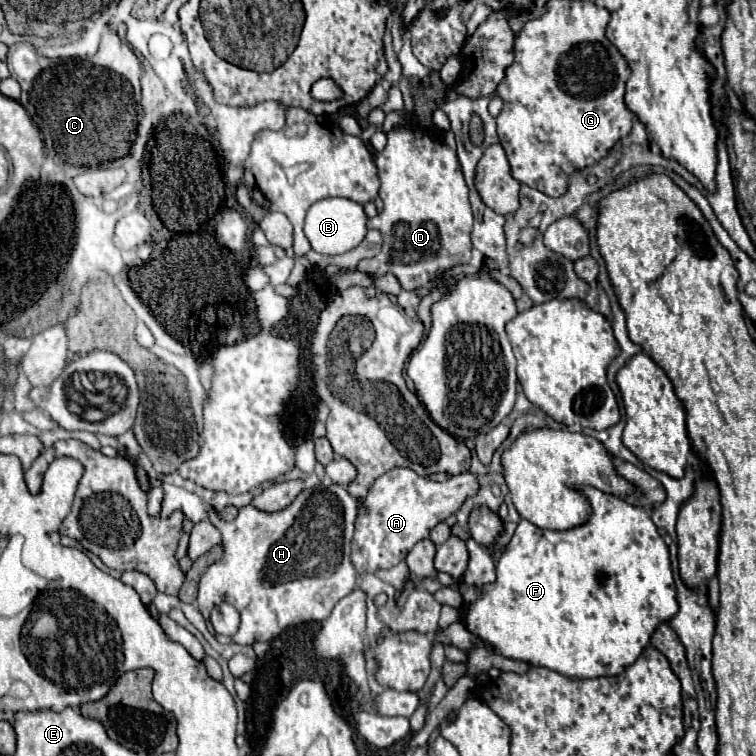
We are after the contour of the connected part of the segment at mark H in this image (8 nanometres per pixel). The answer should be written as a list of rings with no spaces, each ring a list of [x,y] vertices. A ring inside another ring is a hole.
[[[316,484],[302,490],[296,500],[274,514],[254,510],[254,506],[240,508],[238,516],[230,522],[216,516],[212,524],[222,534],[224,556],[208,568],[200,580],[200,596],[196,598],[202,616],[208,620],[214,606],[228,602],[242,618],[238,632],[230,638],[236,644],[268,642],[280,636],[286,628],[304,624],[304,620],[322,620],[318,610],[332,610],[338,600],[356,590],[356,570],[350,562],[350,542],[354,534],[354,520],[358,514],[358,502],[340,484]]]

